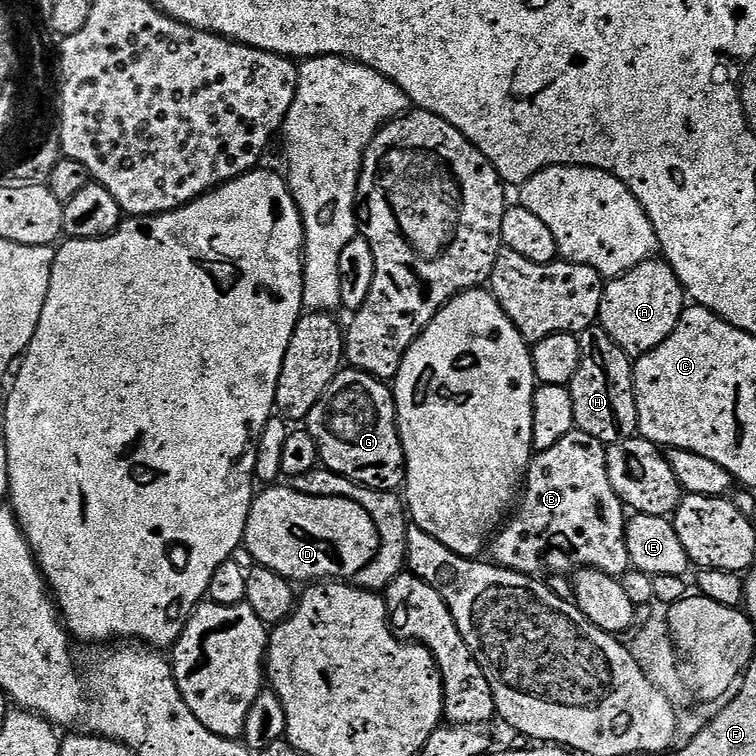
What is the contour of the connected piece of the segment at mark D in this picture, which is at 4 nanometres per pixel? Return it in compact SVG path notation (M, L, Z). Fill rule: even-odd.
M268 486L260 490L264 492L257 491L246 518L243 547L248 548L259 567L274 570L274 574L289 582L348 582L381 551L378 530L358 502L350 498L310 498L308 494L298 494L291 486L280 487Z

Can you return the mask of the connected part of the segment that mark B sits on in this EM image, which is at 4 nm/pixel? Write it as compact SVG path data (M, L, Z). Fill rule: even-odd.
M579 430L566 434L562 442L554 442L550 450L536 452L522 485L522 495L515 509L516 517L514 512L511 519L497 531L491 541L491 559L501 568L509 568L537 578L560 576L563 572L572 574L581 568L593 568L598 572L604 572L607 576L617 578L629 571L626 550L626 509L618 498L614 486L610 486L610 474L606 470L607 453L607 447L602 441L590 438L590 434Z

